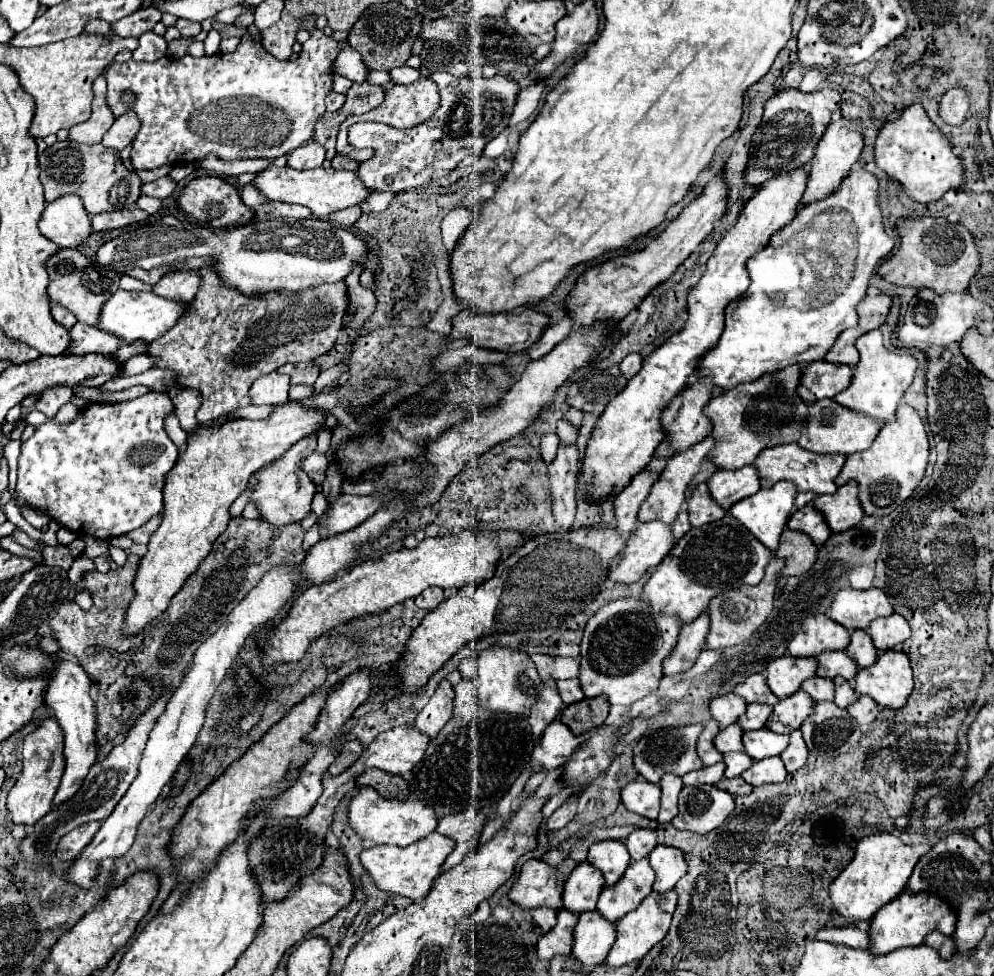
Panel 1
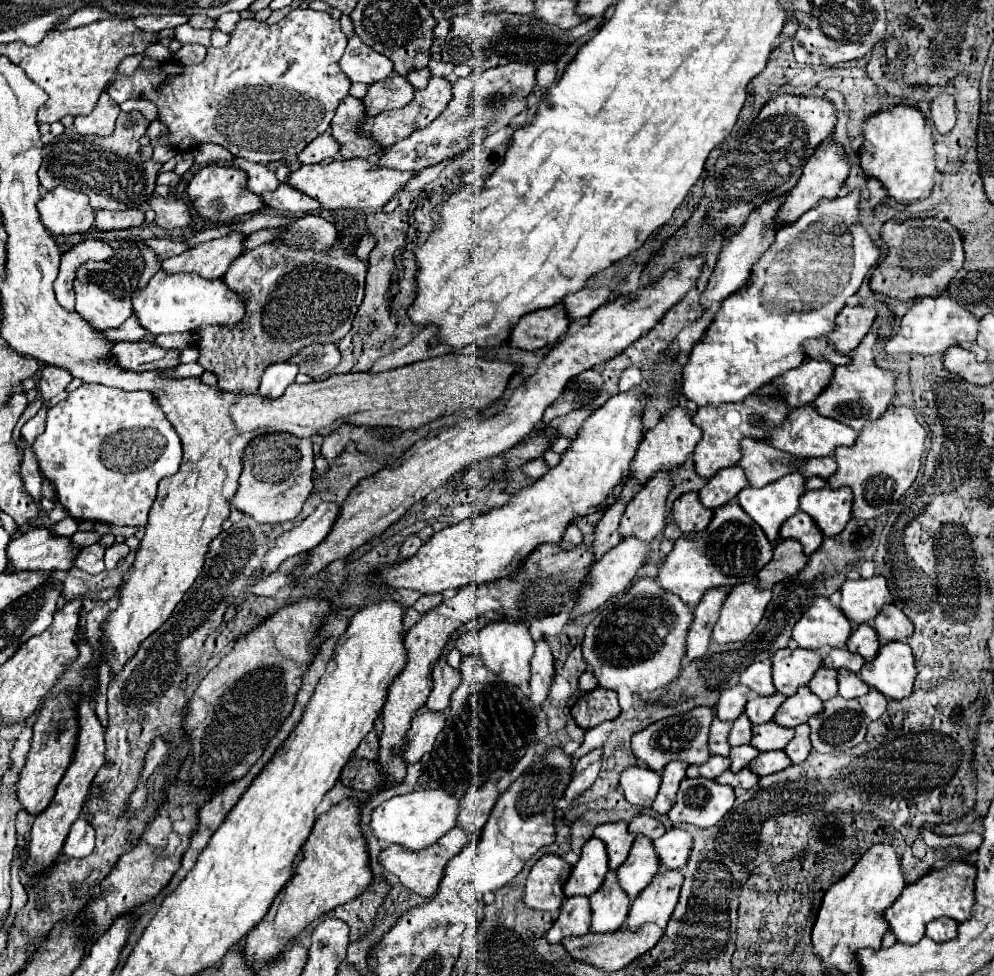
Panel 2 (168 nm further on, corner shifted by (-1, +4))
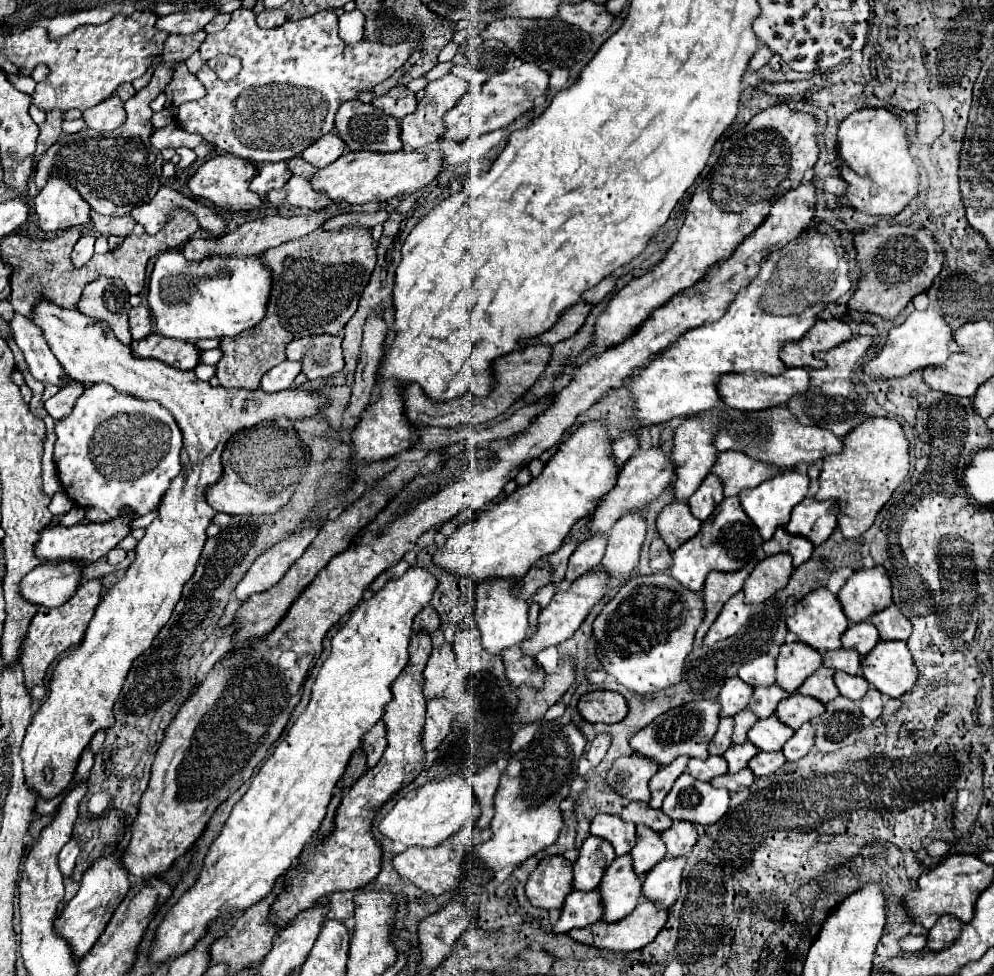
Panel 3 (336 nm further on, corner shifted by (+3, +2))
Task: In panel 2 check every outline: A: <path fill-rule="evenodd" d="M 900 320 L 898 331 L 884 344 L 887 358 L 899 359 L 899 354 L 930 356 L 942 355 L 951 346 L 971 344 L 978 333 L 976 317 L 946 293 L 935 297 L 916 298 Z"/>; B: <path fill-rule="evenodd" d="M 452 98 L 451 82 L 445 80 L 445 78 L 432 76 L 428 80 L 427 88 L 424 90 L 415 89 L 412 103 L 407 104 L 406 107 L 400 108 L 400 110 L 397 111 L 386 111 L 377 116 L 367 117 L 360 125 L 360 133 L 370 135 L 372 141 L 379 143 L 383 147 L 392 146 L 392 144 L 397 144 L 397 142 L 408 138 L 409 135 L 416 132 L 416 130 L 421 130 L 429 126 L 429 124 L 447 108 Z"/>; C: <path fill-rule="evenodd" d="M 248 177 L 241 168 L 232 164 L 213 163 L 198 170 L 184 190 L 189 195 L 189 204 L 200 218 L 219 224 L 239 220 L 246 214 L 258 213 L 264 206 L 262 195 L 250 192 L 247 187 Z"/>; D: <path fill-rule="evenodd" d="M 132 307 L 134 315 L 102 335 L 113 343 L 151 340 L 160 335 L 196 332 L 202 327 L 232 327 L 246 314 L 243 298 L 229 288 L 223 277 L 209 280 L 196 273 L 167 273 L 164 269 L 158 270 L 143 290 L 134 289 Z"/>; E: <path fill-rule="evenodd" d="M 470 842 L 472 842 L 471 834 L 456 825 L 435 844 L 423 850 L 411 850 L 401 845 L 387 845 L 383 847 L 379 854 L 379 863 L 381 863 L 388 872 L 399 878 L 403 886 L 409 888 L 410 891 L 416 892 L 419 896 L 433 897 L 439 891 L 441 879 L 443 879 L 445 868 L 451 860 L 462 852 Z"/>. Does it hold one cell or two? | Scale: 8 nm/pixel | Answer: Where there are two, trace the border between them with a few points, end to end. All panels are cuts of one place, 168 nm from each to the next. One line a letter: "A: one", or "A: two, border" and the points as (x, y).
A: one
B: one
C: one
D: two, border (134, 315), (143, 326), (151, 337)
E: one

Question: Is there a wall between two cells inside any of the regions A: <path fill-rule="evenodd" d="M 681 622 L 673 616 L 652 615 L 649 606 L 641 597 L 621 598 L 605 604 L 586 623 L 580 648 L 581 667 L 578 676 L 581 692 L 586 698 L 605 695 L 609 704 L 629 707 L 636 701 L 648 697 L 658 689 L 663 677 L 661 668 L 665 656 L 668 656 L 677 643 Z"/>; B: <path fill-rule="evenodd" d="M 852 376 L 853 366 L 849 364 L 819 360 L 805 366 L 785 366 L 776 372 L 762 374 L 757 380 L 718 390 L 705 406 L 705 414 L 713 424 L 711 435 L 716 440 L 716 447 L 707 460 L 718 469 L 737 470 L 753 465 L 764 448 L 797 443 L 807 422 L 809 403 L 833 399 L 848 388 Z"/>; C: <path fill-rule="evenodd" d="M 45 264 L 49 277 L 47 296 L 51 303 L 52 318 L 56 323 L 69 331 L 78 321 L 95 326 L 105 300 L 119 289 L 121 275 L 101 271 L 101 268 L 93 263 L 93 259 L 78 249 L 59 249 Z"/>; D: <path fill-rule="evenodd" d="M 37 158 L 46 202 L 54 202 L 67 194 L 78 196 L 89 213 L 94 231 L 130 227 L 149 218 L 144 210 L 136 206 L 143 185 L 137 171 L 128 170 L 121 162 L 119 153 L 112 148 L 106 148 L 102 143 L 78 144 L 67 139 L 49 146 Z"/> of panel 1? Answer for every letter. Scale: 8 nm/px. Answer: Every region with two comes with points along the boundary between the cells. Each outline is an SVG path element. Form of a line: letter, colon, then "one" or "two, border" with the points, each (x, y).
A: one
B: two, border (804, 366), (799, 380), (798, 394), (809, 402)
C: two, border (51, 305), (58, 304), (65, 307), (79, 320)
D: two, border (135, 206), (96, 213), (90, 217)

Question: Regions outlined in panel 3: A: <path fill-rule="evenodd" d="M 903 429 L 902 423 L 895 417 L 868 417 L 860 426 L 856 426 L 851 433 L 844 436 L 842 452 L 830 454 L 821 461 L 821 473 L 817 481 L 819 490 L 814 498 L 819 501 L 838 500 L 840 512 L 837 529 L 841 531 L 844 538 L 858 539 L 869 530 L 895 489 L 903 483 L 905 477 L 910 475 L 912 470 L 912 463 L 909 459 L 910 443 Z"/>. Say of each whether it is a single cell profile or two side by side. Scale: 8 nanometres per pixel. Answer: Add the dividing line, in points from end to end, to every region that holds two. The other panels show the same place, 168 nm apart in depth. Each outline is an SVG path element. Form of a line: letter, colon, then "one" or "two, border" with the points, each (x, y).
A: one

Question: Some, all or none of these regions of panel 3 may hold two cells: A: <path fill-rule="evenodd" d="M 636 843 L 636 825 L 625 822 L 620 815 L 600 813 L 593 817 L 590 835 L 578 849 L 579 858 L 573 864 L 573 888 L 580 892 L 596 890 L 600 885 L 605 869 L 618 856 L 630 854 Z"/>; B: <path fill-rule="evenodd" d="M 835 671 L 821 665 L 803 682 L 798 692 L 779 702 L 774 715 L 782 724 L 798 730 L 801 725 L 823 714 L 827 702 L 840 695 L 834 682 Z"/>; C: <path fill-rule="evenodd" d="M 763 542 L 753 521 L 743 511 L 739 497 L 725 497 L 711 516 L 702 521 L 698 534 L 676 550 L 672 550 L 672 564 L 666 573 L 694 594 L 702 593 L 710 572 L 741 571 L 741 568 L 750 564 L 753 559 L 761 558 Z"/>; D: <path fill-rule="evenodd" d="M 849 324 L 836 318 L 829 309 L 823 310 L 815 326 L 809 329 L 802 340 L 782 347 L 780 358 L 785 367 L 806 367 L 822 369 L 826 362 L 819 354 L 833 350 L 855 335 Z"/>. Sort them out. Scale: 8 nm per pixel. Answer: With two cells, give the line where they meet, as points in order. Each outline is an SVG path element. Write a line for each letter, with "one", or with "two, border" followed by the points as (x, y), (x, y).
A: two, border (590, 835), (604, 838), (610, 844), (616, 856)
B: two, border (797, 693), (812, 695), (825, 705)
C: one
D: one

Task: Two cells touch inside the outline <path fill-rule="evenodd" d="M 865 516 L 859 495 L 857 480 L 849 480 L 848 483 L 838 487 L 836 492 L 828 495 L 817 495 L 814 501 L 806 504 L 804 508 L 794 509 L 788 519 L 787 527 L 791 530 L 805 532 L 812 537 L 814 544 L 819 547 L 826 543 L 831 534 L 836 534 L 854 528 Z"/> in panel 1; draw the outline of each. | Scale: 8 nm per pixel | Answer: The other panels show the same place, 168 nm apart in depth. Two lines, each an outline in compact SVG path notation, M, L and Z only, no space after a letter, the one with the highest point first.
M849 480L833 494L817 495L812 503L822 511L833 534L854 528L865 516L857 480Z
M813 503L806 504L804 508L794 509L788 519L787 527L791 530L805 532L819 547L826 543L826 540L833 534L824 519L824 514Z

